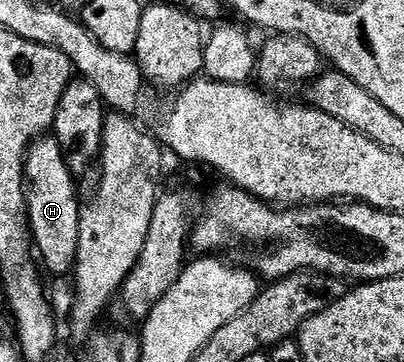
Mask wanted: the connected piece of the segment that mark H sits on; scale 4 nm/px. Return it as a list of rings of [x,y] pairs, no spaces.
[[[45,135],[32,142],[24,158],[28,227],[32,231],[34,249],[43,268],[47,272],[49,269],[52,273],[60,273],[56,275],[71,274],[76,268],[82,201],[81,198],[76,198],[75,180],[77,178],[68,166],[60,142],[55,136]]]

